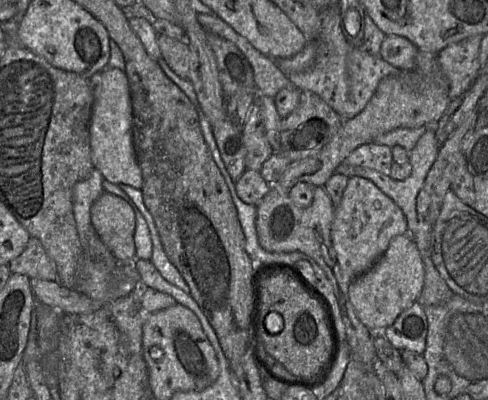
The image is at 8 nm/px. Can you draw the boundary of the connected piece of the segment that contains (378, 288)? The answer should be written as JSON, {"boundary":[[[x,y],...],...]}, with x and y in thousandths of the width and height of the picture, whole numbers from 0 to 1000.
{"boundary":[[[832,583],[811,590],[770,658],[717,708],[715,743],[740,805],[762,833],[783,833],[828,775],[857,753],[869,705],[863,633],[844,590]]]}

